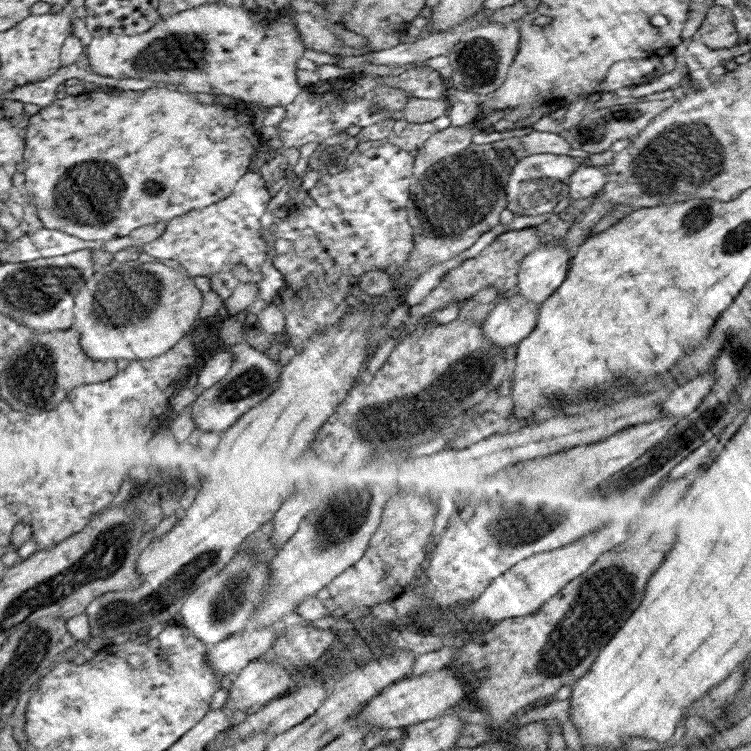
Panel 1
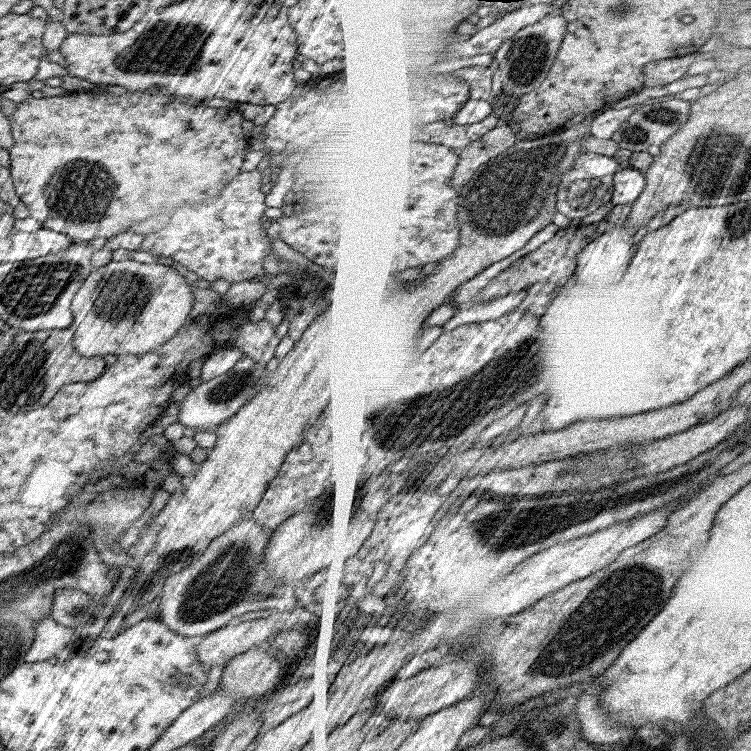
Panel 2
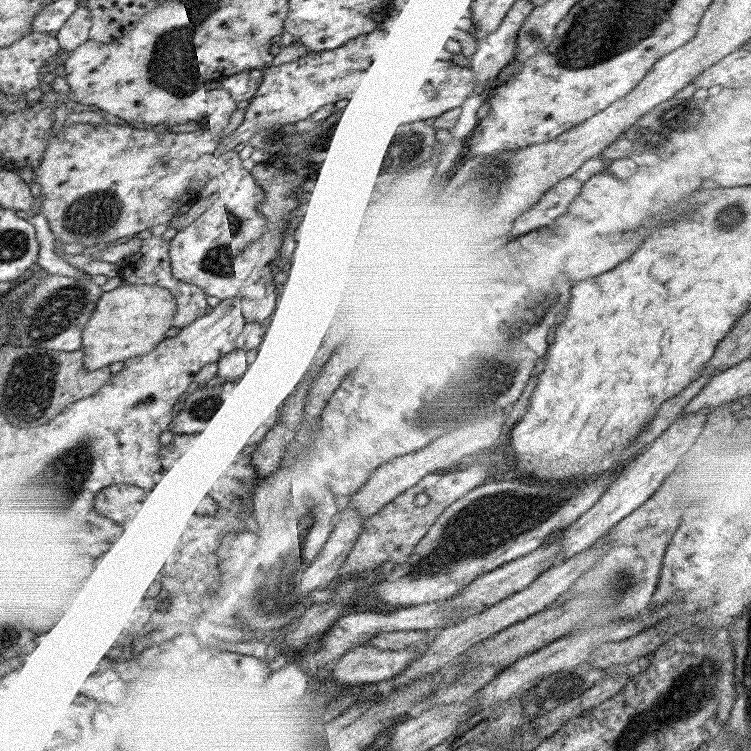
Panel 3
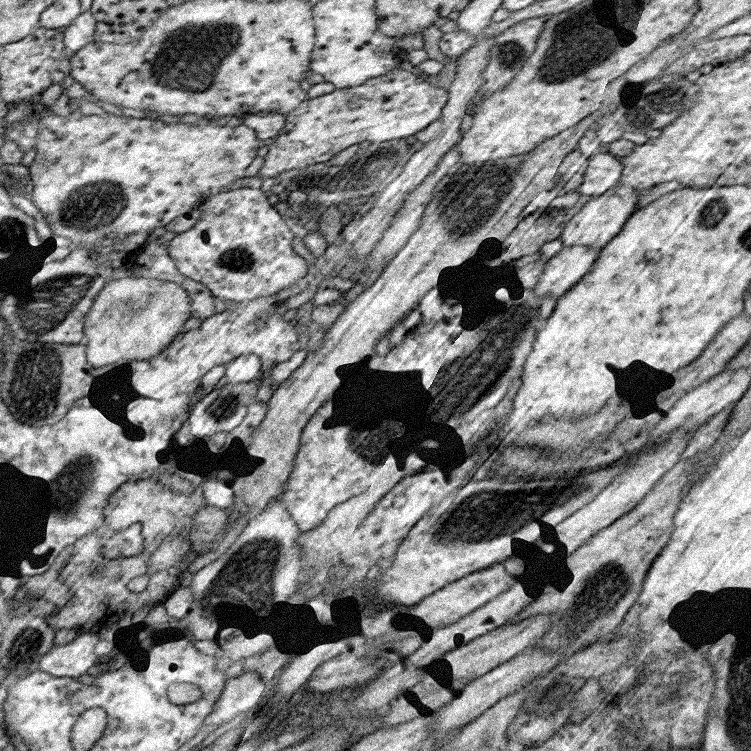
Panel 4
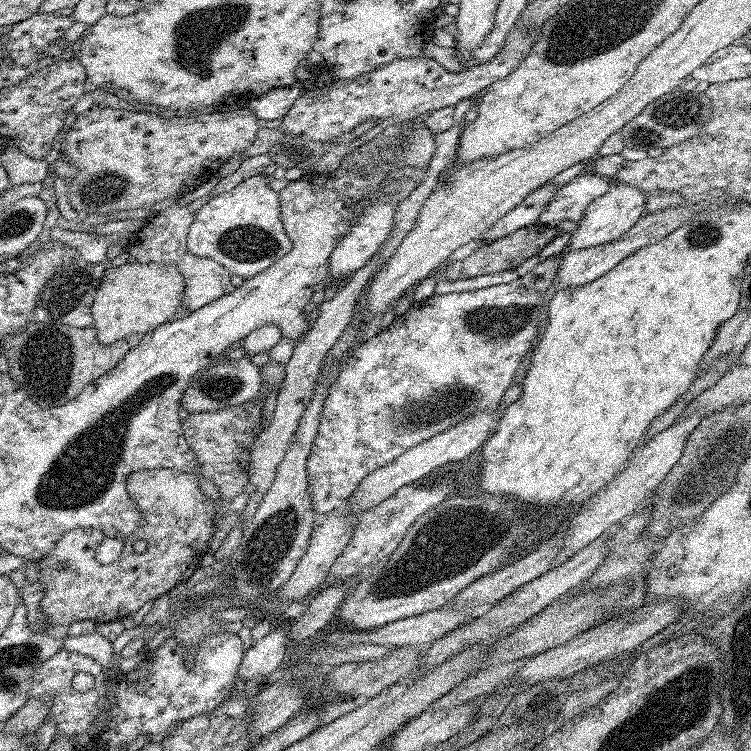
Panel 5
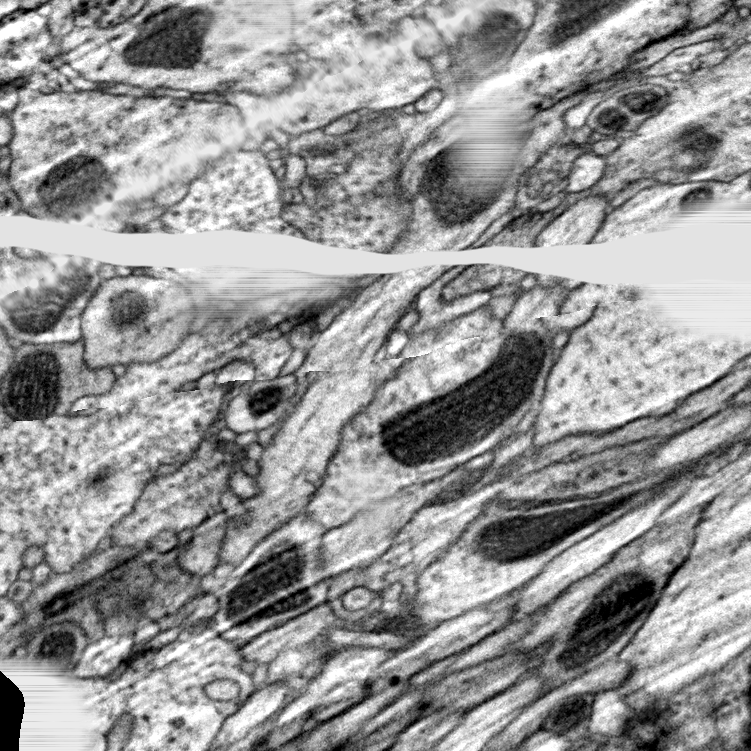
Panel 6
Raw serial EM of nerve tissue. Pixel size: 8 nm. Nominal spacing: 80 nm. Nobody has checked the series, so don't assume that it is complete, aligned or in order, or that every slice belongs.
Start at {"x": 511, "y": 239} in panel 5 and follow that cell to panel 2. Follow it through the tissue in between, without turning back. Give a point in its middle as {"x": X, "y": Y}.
{"x": 555, "y": 262}

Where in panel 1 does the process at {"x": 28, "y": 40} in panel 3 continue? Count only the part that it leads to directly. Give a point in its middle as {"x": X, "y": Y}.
{"x": 31, "y": 52}

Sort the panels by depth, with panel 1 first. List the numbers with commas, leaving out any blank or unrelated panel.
1, 2, 6, 4, 3, 5

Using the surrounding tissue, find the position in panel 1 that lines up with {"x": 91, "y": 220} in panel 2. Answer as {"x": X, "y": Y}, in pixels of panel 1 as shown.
{"x": 98, "y": 220}

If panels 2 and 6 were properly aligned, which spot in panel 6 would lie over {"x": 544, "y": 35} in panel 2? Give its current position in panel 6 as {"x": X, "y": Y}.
{"x": 506, "y": 21}

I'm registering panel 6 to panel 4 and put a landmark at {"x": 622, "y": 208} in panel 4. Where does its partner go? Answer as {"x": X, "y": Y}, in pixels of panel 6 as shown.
{"x": 604, "y": 205}

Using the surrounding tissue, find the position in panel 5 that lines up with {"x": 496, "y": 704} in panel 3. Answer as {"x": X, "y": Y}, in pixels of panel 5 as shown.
{"x": 474, "y": 721}

